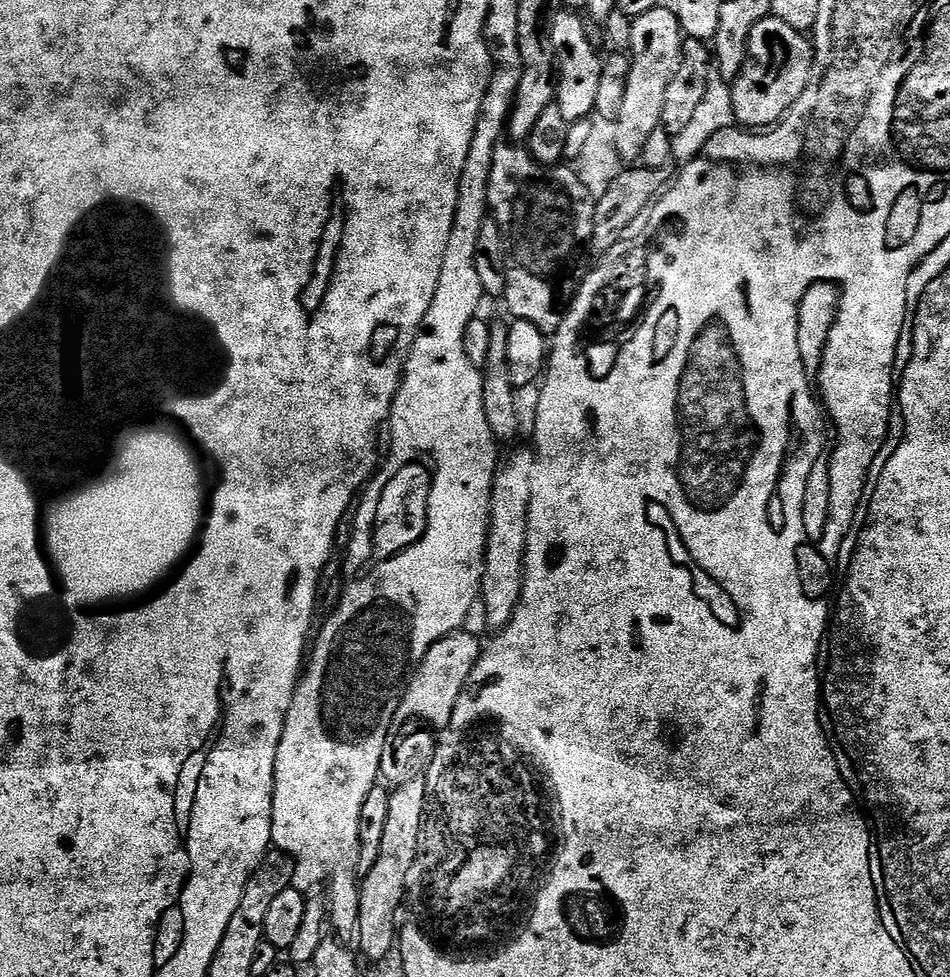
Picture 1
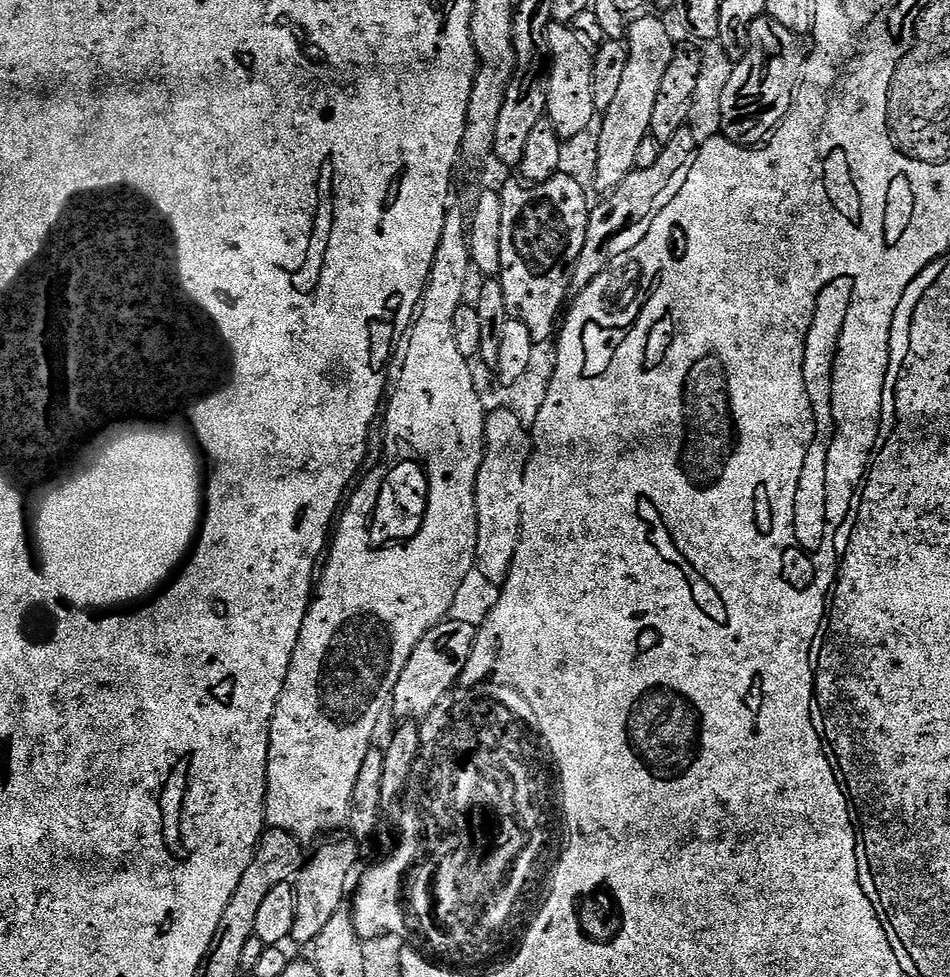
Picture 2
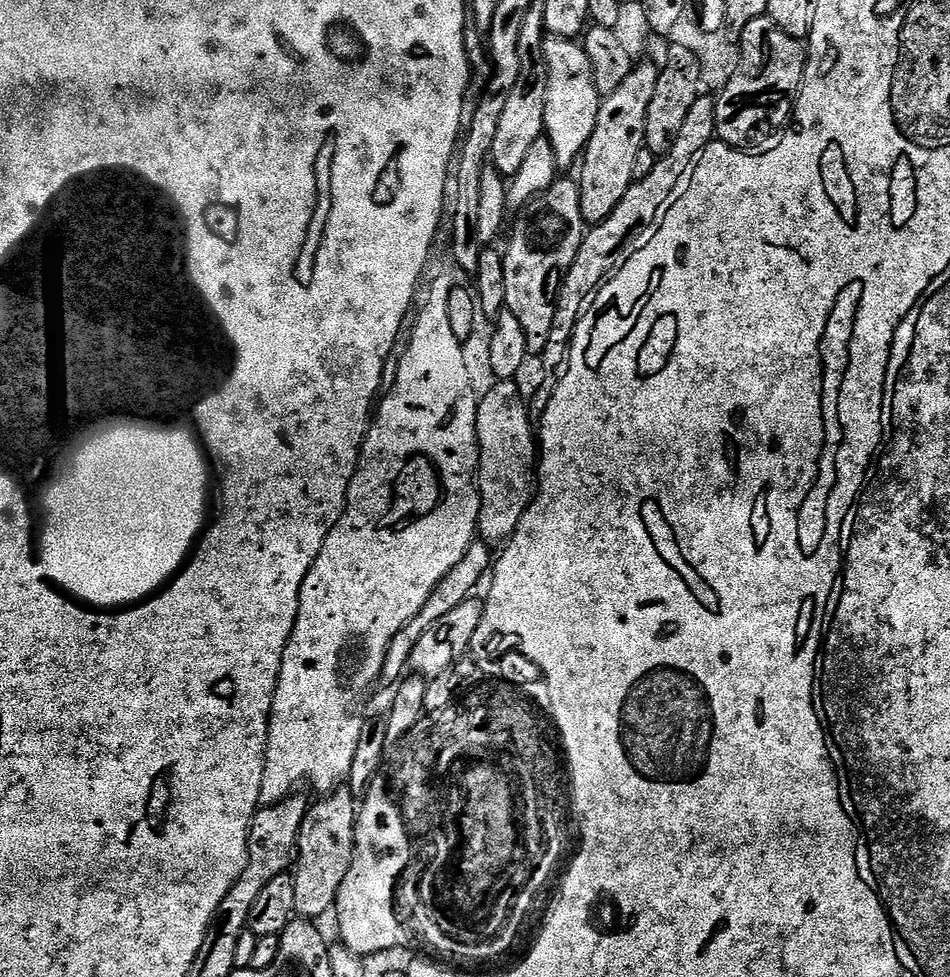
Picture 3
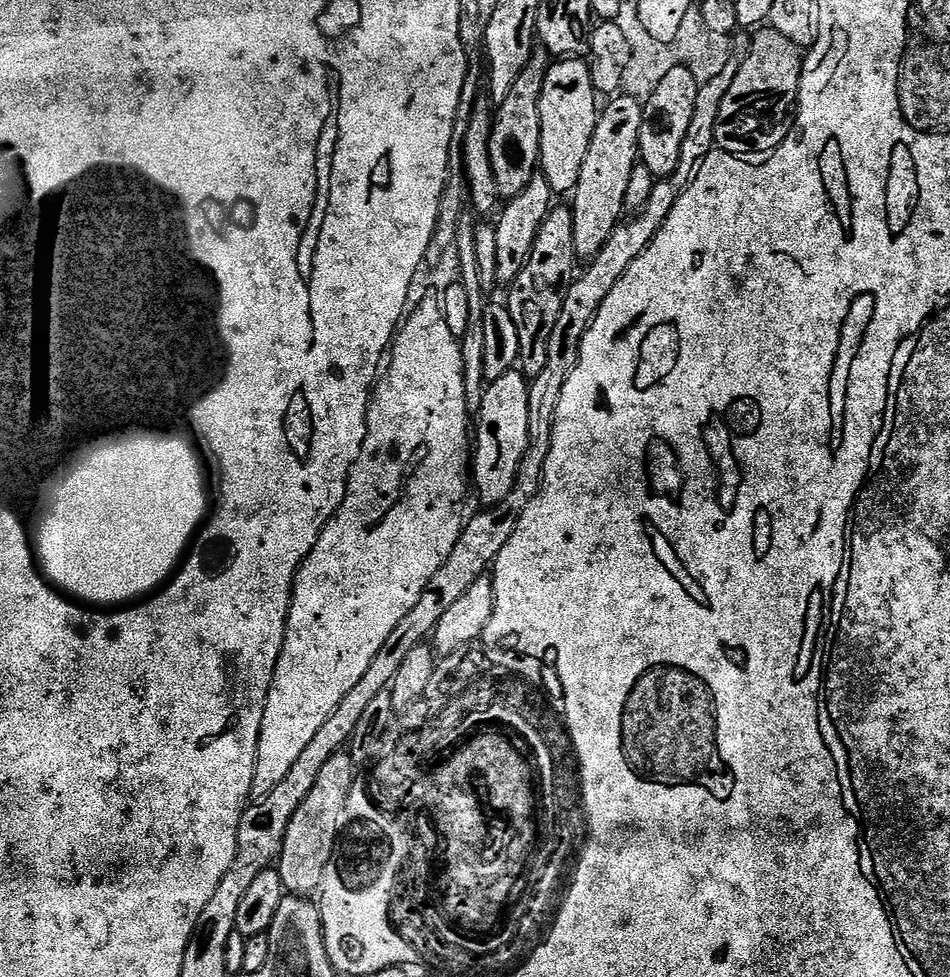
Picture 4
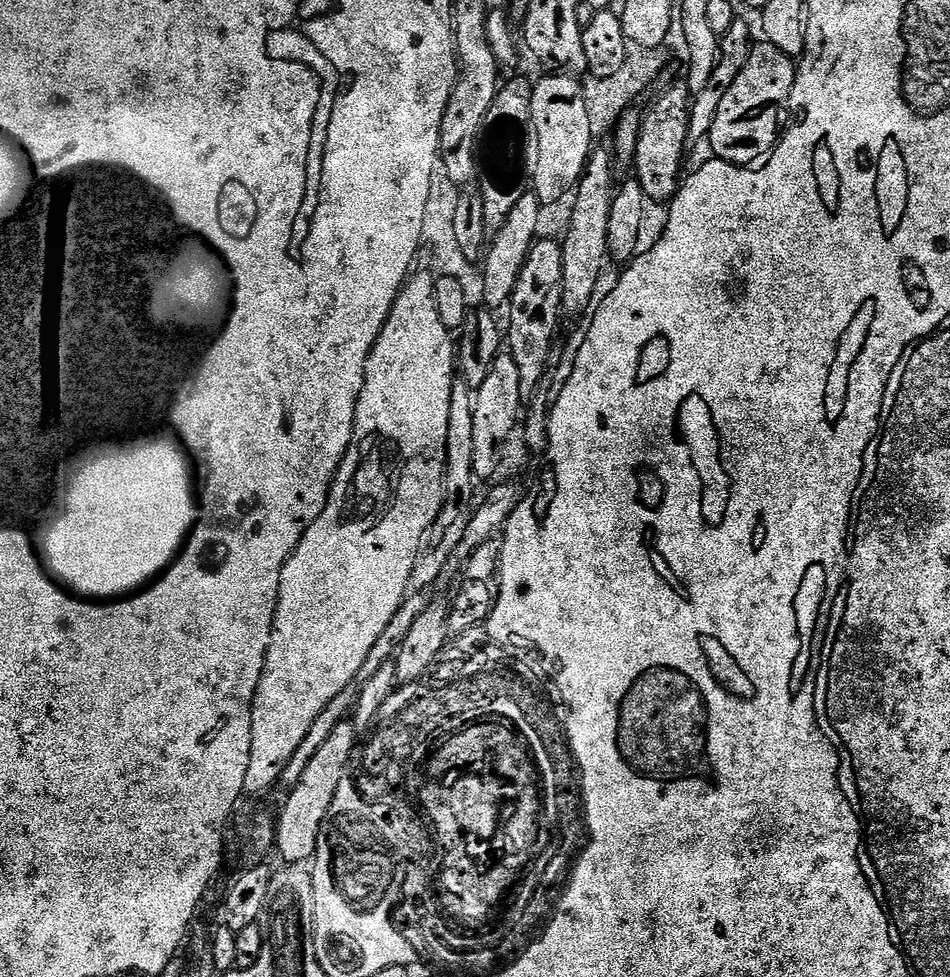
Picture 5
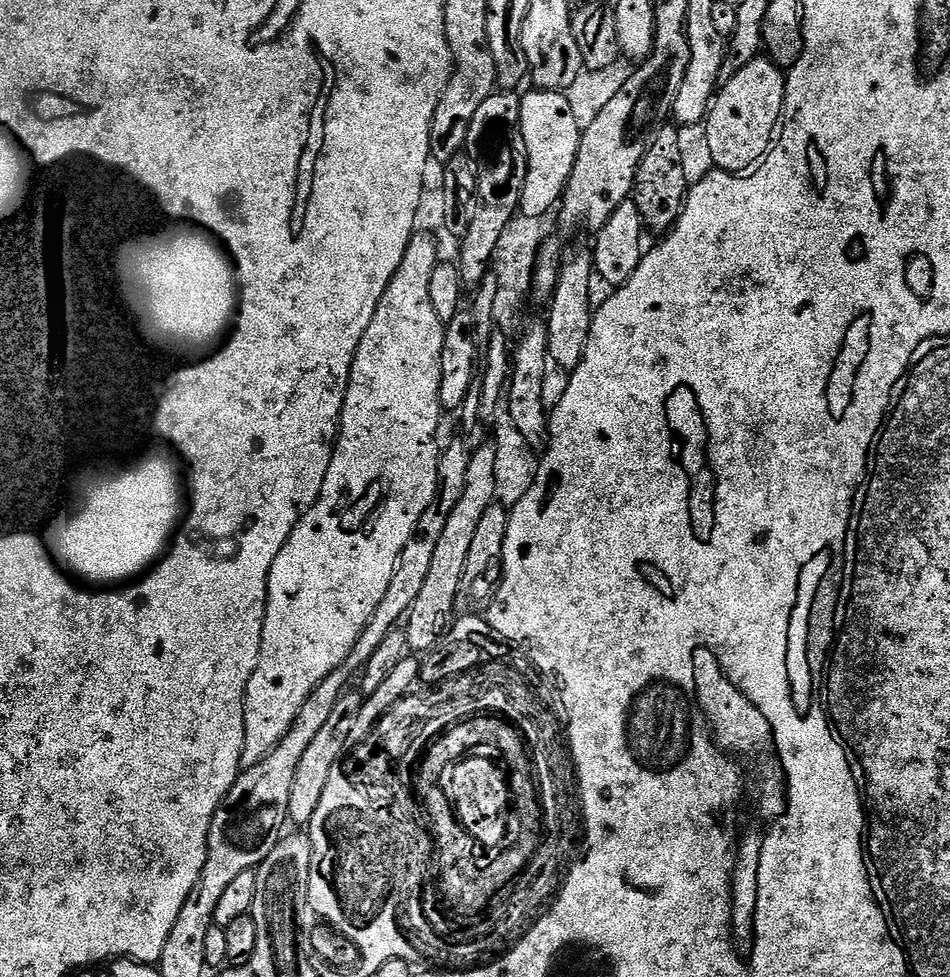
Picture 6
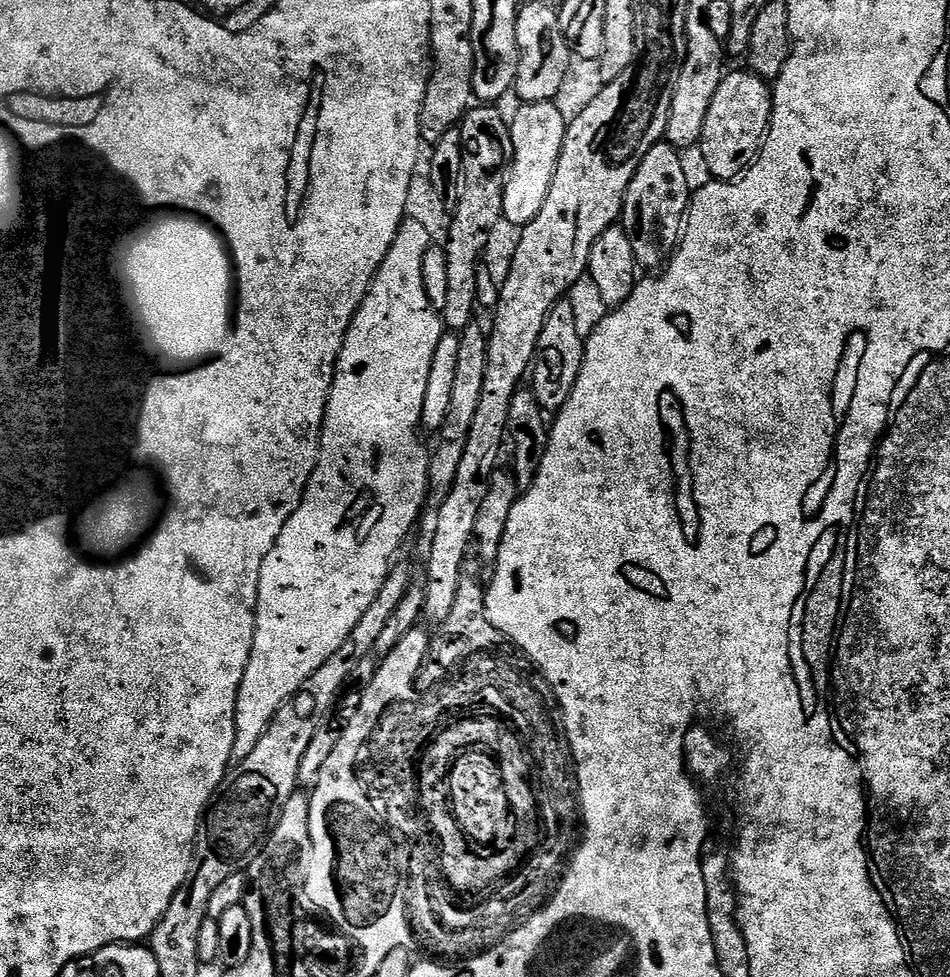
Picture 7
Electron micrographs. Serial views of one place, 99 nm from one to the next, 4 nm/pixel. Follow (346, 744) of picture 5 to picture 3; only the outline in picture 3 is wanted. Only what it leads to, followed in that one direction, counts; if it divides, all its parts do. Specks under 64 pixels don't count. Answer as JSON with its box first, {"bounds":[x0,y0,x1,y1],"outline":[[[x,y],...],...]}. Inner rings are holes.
{"bounds":[291,786,358,918],"outline":[[[341,786],[335,792],[325,795],[318,804],[313,803],[304,815],[300,827],[300,837],[296,843],[294,871],[291,873],[294,882],[294,902],[296,912],[304,918],[324,916],[336,907],[336,895],[342,886],[342,878],[346,878],[346,870],[350,870],[352,849],[356,846],[356,825],[358,823],[358,804],[354,801],[353,793],[347,787]]]}

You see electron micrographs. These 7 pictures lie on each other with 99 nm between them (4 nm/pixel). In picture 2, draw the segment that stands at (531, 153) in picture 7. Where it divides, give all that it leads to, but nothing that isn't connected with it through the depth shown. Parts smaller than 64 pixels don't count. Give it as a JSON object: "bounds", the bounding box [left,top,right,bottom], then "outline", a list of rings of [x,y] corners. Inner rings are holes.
{"bounds":[547,26,598,138],"outline":[[[564,26],[561,32],[550,40],[550,71],[548,74],[548,111],[547,119],[556,126],[556,133],[562,138],[582,134],[582,130],[593,127],[598,113],[594,102],[593,53],[584,44],[576,41],[571,27]]]}

